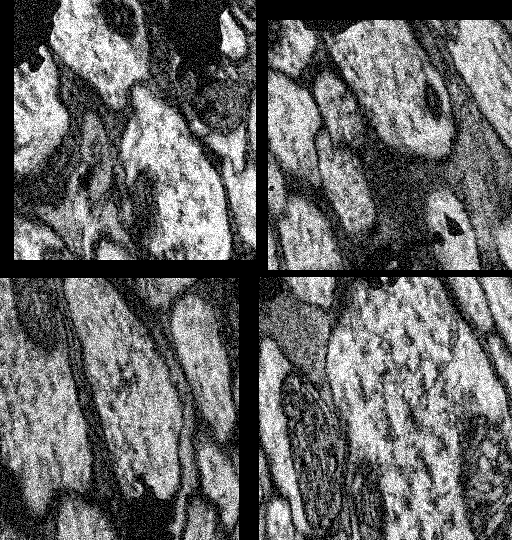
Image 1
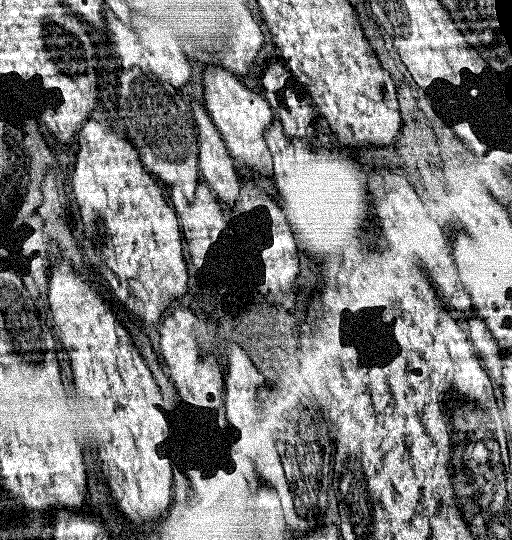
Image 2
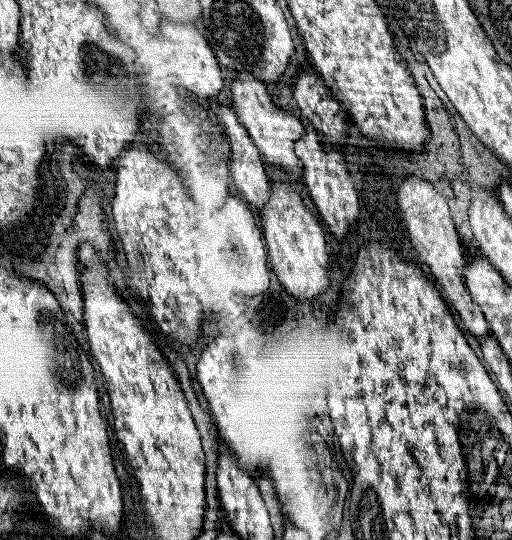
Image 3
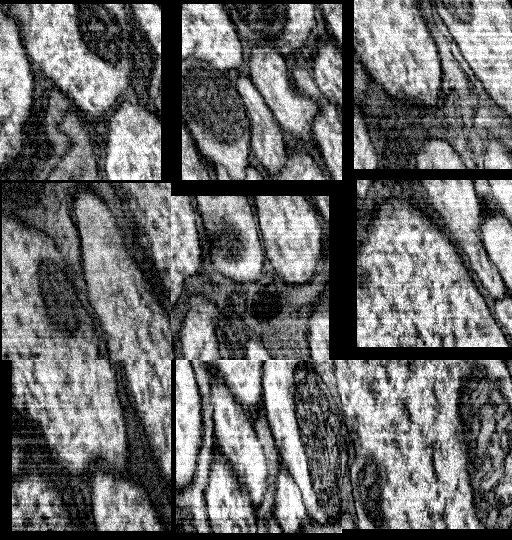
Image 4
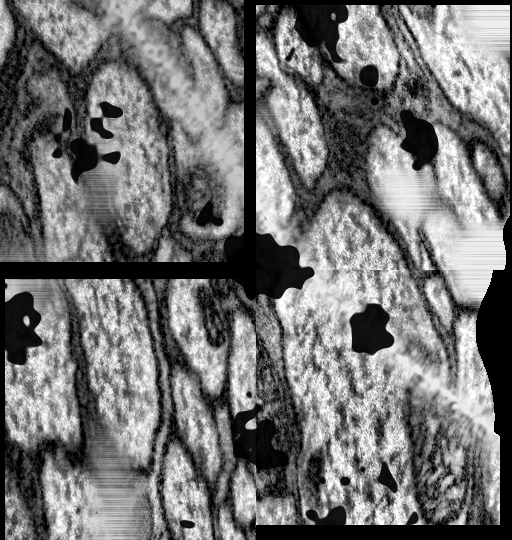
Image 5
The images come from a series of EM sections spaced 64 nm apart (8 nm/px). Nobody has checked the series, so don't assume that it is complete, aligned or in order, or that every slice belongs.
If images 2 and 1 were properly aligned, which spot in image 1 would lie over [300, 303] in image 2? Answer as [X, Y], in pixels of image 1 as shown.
[334, 295]

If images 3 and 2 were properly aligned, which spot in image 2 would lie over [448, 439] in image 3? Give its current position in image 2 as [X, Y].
[432, 412]

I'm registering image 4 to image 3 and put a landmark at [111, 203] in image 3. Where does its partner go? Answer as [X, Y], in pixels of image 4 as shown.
[101, 157]

